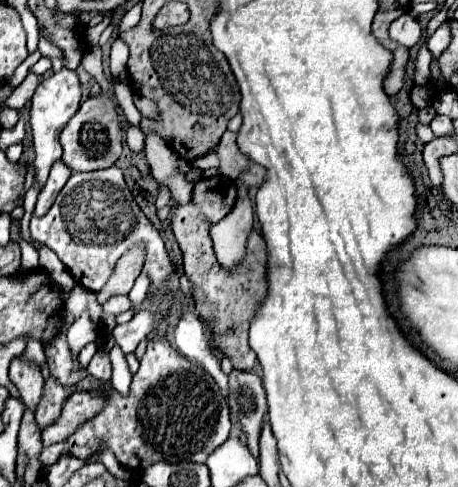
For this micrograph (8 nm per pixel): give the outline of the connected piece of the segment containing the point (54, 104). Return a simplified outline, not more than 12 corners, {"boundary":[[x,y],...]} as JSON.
{"boundary":[[61,69],[31,97],[37,181],[61,157],[59,133],[77,113],[81,83]]}

